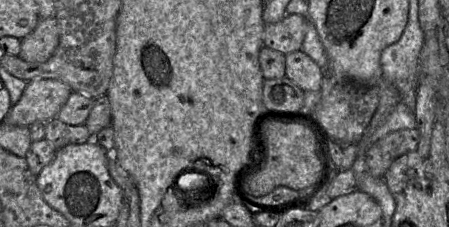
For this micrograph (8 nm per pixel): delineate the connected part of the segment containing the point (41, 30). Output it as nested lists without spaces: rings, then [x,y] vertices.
[[[56,17],[40,19],[35,29],[21,39],[18,56],[29,63],[44,63],[55,52],[59,43]]]

